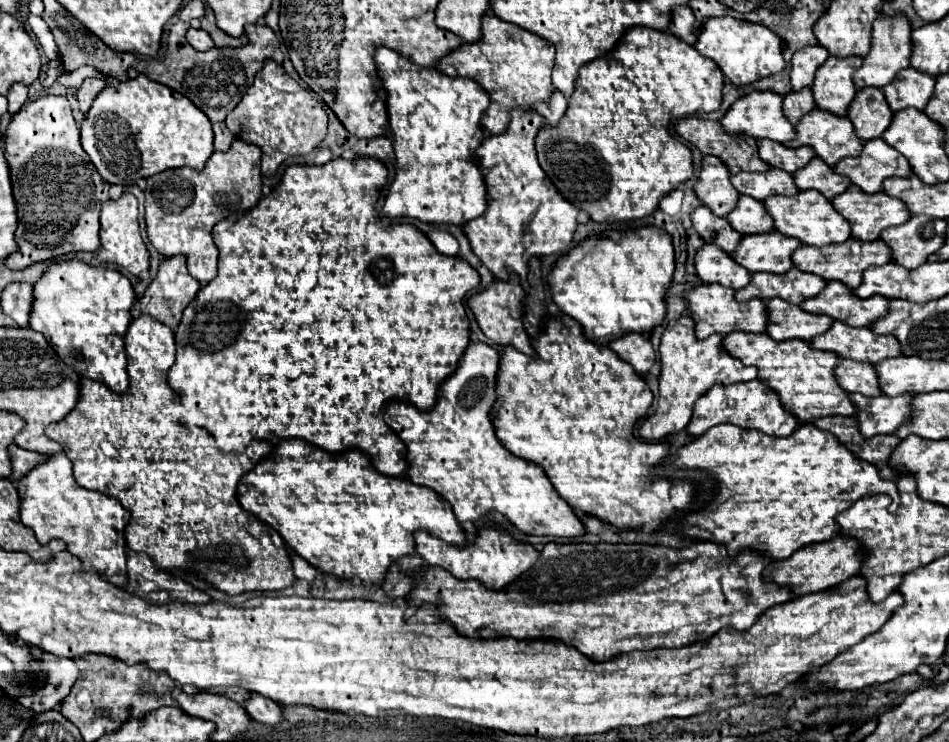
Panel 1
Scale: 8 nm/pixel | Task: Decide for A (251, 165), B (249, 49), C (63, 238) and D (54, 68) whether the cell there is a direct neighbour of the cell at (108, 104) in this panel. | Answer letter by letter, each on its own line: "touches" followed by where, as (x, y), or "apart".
A: touches (181, 167)
B: touches (178, 92)
C: touches (90, 160)
D: apart

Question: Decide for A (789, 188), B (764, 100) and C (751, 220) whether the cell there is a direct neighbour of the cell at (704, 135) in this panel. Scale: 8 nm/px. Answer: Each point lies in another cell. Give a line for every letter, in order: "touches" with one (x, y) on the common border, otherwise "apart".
A: touches (751, 171)
B: touches (737, 133)
C: apart

